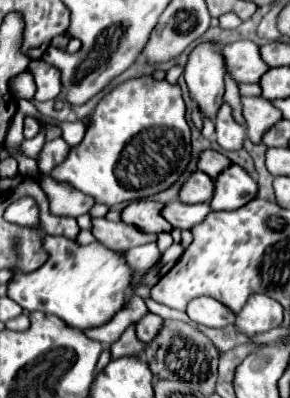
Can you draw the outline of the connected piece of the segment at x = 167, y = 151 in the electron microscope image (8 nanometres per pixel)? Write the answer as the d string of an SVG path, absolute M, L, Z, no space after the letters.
M138 77L138 79L130 79L122 85L118 85L116 89L112 89L94 109L94 113L90 115L90 123L86 127L86 135L84 139L76 145L76 147L70 147L70 153L68 157L62 161L62 165L58 165L56 169L50 171L50 177L58 183L68 183L70 187L74 187L76 191L82 191L90 197L94 197L96 203L104 203L104 205L116 205L116 203L126 203L126 201L138 201L138 199L144 199L148 195L154 195L154 193L160 193L164 189L168 189L172 183L176 183L180 179L180 175L184 173L184 167L188 165L188 149L190 149L190 127L186 123L186 117L184 117L184 101L182 101L182 93L180 93L180 87L178 85L170 85L166 79L164 81L156 81L154 77Z

